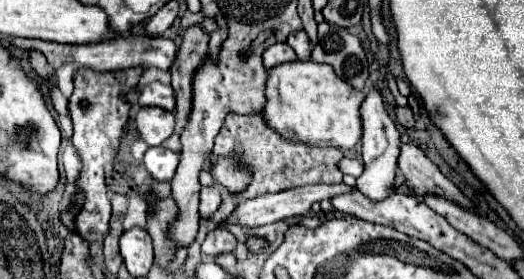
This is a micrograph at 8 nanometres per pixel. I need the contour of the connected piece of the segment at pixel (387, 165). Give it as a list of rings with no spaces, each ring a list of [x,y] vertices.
[[[371,91],[363,105],[361,105],[361,117],[363,117],[363,173],[357,177],[357,189],[367,195],[373,201],[385,199],[393,191],[395,175],[397,175],[397,159],[399,159],[399,149],[401,149],[401,133],[387,115],[381,95],[377,91]]]

